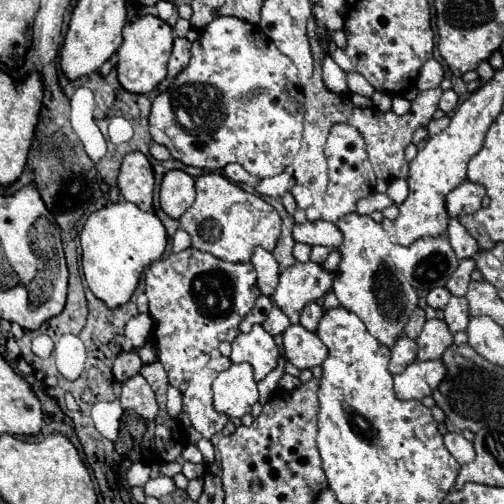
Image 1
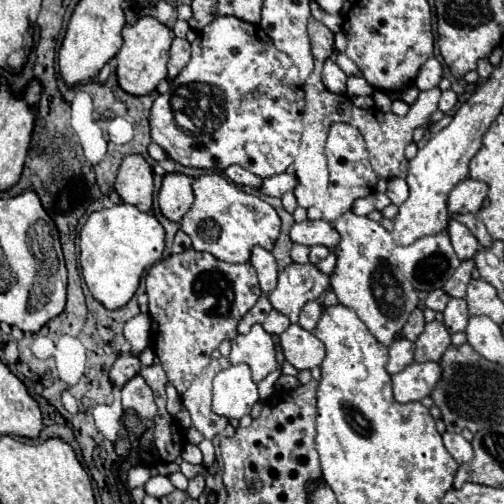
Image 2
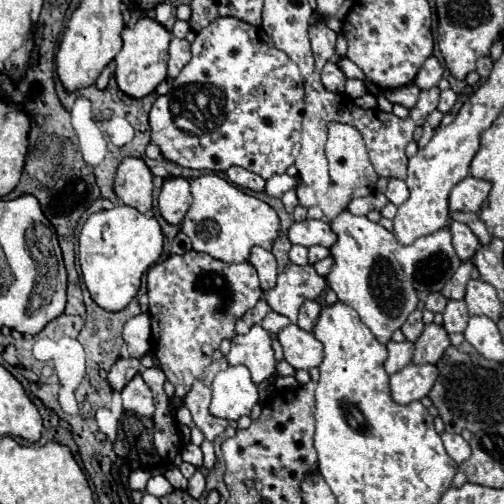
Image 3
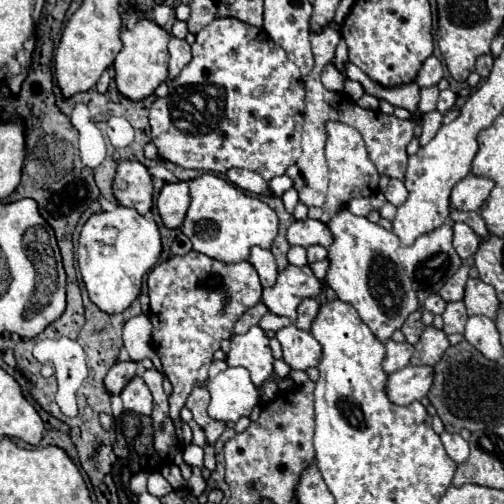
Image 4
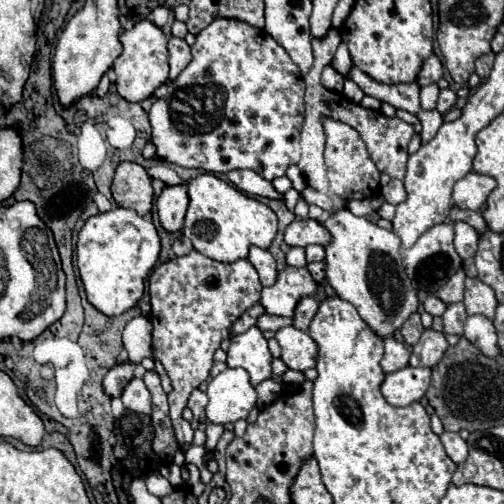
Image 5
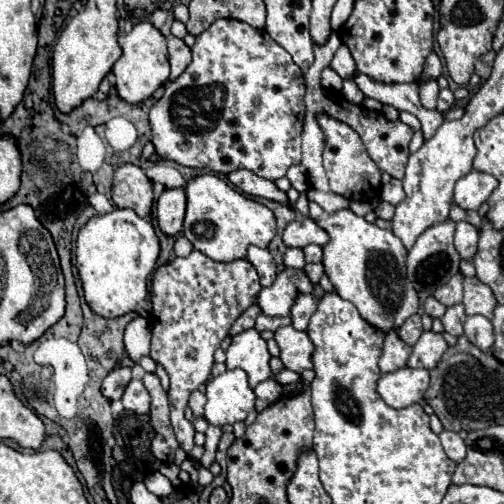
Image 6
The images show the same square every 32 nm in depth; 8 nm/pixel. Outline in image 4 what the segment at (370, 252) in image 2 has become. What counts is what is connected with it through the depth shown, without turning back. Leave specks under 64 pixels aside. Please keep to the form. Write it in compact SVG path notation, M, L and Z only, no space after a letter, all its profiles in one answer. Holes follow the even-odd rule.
M346 208L330 218L328 228L334 234L334 244L328 248L330 270L326 274L326 284L342 302L350 304L360 314L362 322L380 342L386 342L392 332L398 330L414 310L418 310L416 290L396 254L400 246L398 236L368 218L354 216Z

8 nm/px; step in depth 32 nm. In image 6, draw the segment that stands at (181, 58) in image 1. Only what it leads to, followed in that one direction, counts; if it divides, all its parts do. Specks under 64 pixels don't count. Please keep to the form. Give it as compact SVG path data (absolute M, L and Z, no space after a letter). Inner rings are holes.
M170 36L168 38L168 54L170 54L170 66L172 66L170 80L176 80L186 70L186 66L192 62L190 48L184 44L184 40Z

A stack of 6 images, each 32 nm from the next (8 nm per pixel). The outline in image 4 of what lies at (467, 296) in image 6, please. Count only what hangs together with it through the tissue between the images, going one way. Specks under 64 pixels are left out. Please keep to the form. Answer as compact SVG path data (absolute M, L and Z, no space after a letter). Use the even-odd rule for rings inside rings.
M470 278L466 282L466 296L464 296L468 314L484 314L488 318L496 318L498 310L500 310L500 302L496 298L496 290L482 282L480 278Z

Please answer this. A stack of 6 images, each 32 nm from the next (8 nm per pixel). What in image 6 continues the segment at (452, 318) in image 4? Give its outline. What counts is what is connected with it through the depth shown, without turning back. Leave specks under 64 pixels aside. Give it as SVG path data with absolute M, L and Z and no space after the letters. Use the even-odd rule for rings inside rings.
M454 304L446 310L446 314L442 316L442 324L444 324L444 330L448 334L454 334L454 336L460 336L462 334L462 326L466 322L466 314L464 314L464 304Z

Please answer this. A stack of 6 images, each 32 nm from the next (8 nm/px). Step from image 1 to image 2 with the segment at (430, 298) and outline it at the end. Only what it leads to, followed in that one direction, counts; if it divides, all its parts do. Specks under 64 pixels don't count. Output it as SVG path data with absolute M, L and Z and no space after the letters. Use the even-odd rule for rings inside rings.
M432 290L426 298L426 306L432 310L444 310L448 300L450 300L450 296L444 290Z

